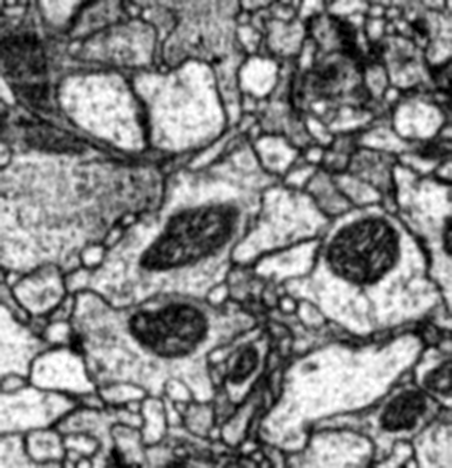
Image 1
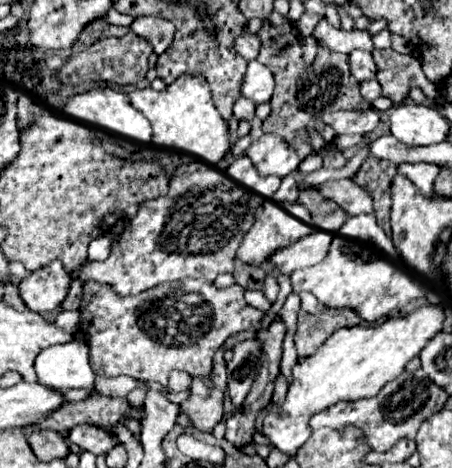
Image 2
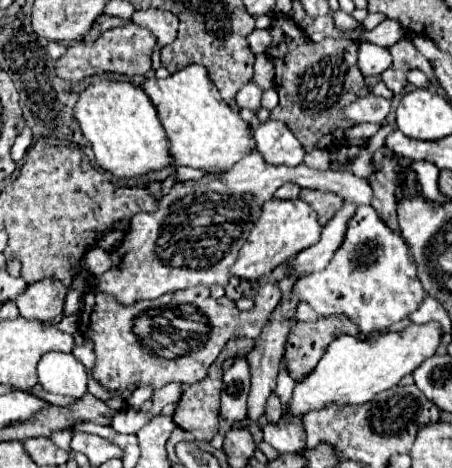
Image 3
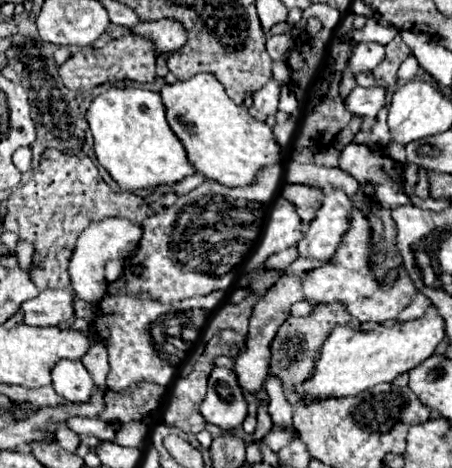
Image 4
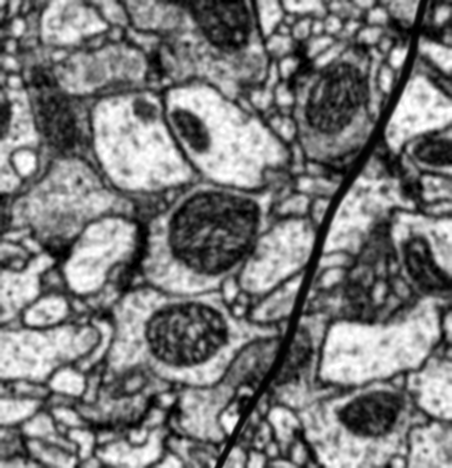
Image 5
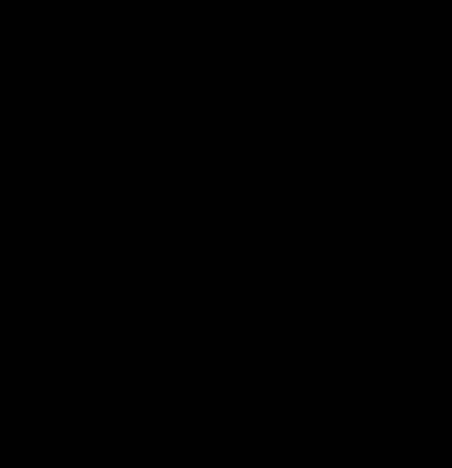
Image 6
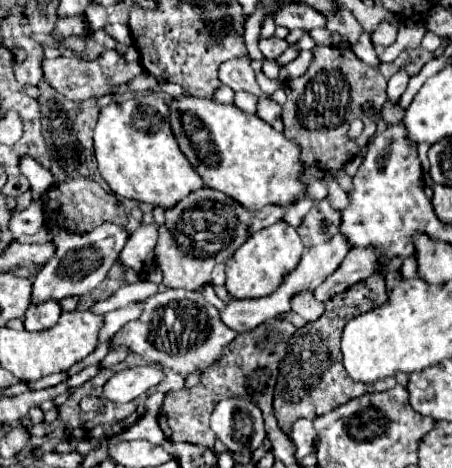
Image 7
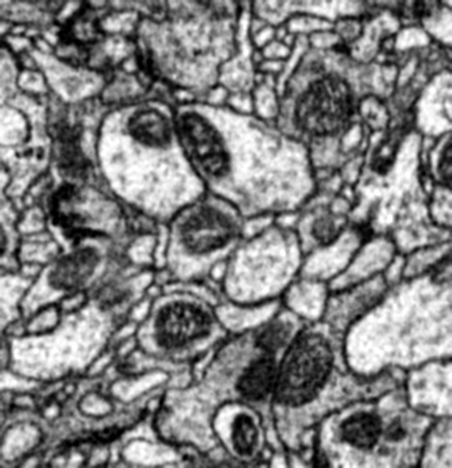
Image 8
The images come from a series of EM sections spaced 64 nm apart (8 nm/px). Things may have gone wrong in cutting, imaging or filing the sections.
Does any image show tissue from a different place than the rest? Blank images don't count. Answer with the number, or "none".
none

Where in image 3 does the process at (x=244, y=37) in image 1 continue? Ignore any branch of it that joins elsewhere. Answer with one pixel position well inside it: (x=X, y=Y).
(x=260, y=40)

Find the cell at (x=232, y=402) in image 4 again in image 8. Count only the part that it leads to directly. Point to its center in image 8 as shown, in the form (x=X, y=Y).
(x=240, y=429)

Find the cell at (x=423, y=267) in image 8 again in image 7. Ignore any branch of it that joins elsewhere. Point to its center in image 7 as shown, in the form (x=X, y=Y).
(x=411, y=267)

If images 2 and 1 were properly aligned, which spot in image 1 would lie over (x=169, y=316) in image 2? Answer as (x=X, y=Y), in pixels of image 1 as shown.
(x=163, y=328)

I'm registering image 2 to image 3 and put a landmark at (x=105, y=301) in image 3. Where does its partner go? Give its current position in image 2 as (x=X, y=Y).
(x=110, y=291)

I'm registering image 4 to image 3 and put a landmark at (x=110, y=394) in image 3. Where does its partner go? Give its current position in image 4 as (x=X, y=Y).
(x=124, y=400)

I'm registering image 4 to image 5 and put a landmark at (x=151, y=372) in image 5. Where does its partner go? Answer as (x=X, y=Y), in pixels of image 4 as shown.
(x=158, y=376)

